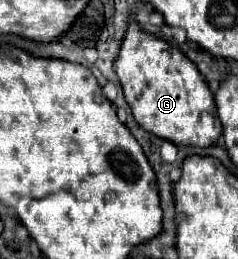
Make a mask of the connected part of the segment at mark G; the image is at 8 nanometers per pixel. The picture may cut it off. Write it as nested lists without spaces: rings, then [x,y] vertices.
[[[129,21],[125,37],[121,41],[117,59],[113,63],[115,75],[123,87],[123,95],[125,101],[129,103],[135,121],[149,133],[167,139],[171,143],[183,143],[183,145],[199,145],[199,147],[209,147],[217,141],[217,137],[221,135],[221,125],[215,113],[215,101],[213,101],[213,93],[209,91],[207,83],[203,81],[201,73],[197,71],[197,65],[193,61],[189,61],[177,47],[173,47],[171,43],[149,35],[147,31],[141,29],[141,25],[137,21]]]

